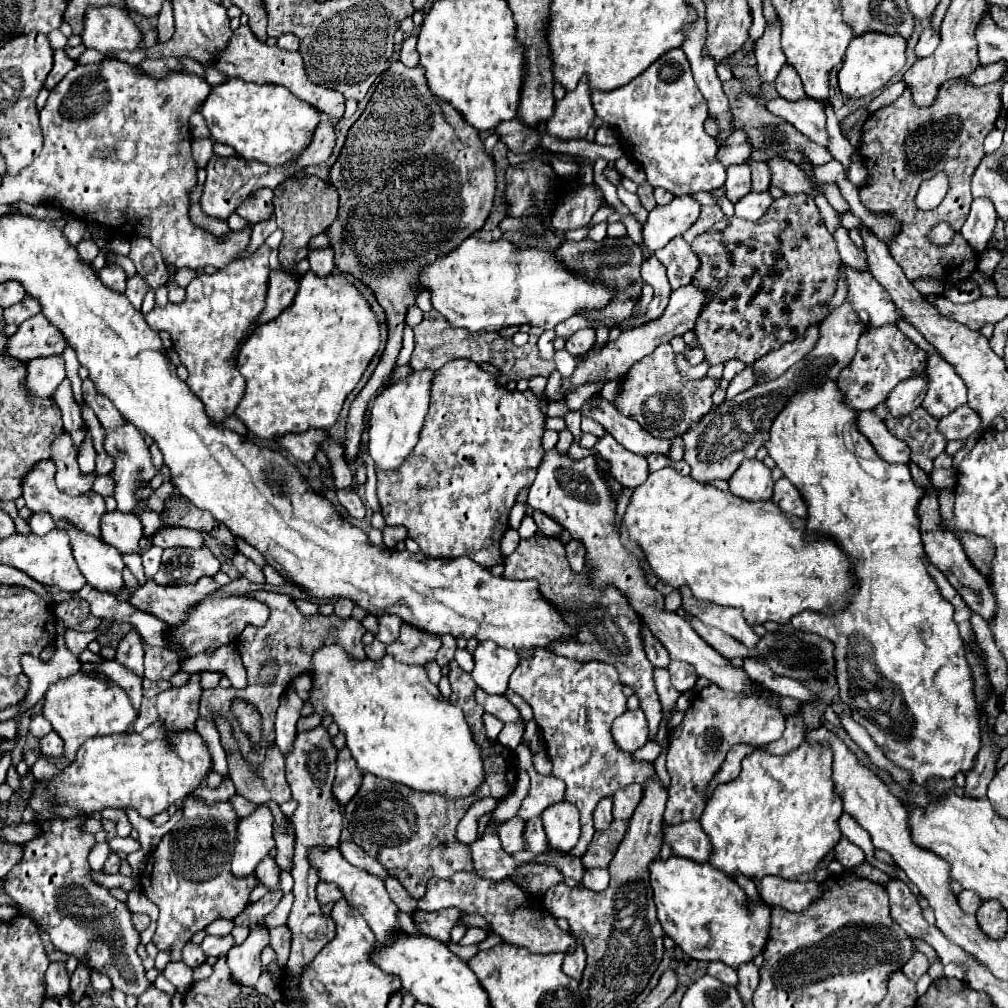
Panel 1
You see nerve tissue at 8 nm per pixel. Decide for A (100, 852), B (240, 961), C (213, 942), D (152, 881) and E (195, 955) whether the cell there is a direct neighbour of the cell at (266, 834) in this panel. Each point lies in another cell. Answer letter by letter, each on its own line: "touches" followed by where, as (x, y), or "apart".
A: apart
B: apart
C: apart
D: touches (232, 854)
E: apart

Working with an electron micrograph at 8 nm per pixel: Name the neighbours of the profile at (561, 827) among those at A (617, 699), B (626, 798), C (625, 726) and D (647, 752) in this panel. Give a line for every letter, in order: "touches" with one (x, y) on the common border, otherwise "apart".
A: touches (579, 823)
B: apart
C: apart
D: apart

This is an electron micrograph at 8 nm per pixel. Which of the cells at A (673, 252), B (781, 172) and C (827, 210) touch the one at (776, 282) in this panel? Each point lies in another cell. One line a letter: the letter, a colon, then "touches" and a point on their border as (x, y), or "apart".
A: touches (697, 259)
B: touches (798, 193)
C: touches (821, 215)

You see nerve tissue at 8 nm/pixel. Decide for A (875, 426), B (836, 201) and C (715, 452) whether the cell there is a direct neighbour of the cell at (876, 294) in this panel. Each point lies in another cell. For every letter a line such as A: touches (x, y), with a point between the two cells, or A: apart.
A: apart
B: apart
C: touches (850, 307)

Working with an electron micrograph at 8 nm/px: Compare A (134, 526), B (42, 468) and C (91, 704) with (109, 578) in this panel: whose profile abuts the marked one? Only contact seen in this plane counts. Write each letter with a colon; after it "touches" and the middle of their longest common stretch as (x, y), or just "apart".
A: touches (111, 545)
B: touches (79, 527)
C: apart

